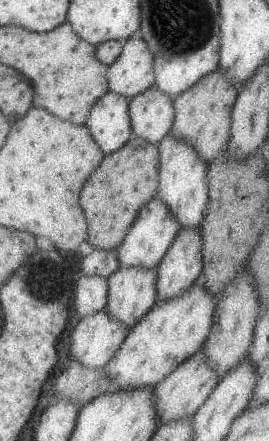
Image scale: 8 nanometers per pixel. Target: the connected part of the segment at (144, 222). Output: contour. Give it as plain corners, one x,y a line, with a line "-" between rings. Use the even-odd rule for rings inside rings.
155,196
149,203
145,203
137,213
133,225
127,231
117,250
117,261
120,267
141,267
141,269
156,269
159,261
171,246
175,235
179,232
179,223
171,215
171,211
163,205
163,201

